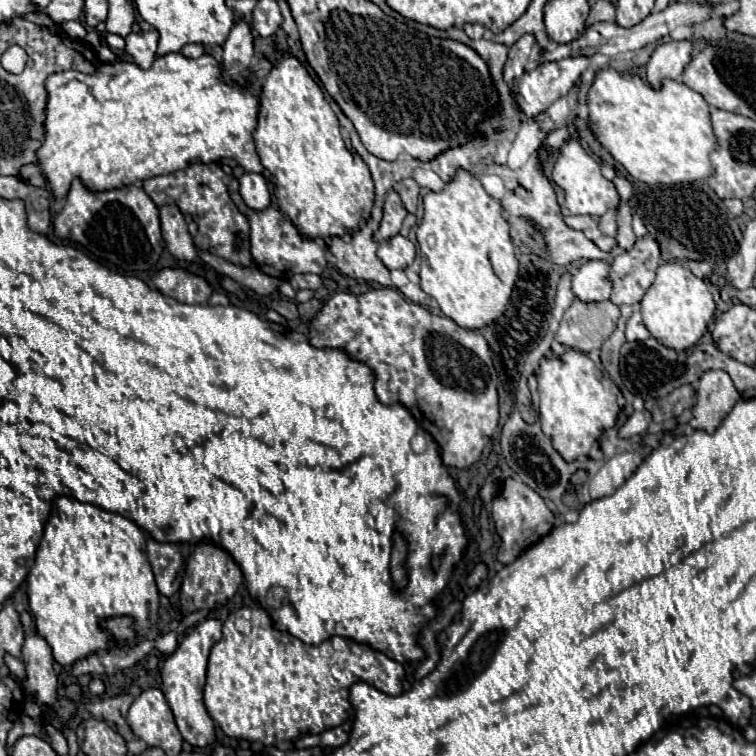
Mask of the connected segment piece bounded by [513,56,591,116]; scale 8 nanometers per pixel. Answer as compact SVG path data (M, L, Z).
M571 56L559 62L545 62L527 72L521 84L515 84L519 108L525 116L545 112L559 96L565 96L577 78L591 66L591 56Z

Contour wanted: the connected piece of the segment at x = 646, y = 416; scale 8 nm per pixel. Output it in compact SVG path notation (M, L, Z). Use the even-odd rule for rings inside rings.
M641 410L641 412L633 412L633 416L625 422L625 426L619 430L621 438L635 438L635 436L643 436L647 432L651 424L651 412L649 410Z

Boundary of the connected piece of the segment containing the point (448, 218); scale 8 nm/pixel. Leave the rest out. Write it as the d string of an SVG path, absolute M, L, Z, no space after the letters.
M459 170L443 192L425 194L423 204L425 214L417 228L423 292L433 296L441 312L461 328L477 330L495 322L507 310L519 277L519 262L501 206L465 170Z

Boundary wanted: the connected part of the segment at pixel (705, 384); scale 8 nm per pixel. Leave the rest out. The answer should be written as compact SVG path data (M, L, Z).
M707 370L699 378L697 406L693 408L693 420L689 424L697 430L713 432L739 398L741 396L725 370Z

